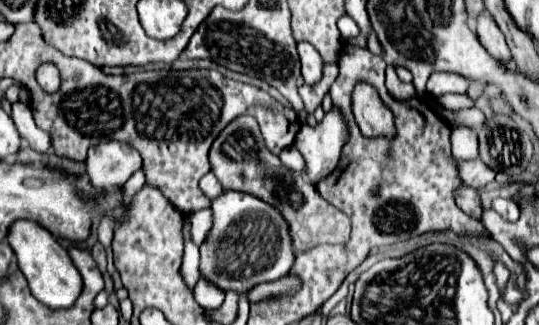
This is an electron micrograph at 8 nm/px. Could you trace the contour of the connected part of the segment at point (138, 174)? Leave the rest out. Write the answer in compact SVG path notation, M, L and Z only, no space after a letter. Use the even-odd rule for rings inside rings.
M142 168L136 171L124 185L124 195L131 199L146 184L146 178Z

